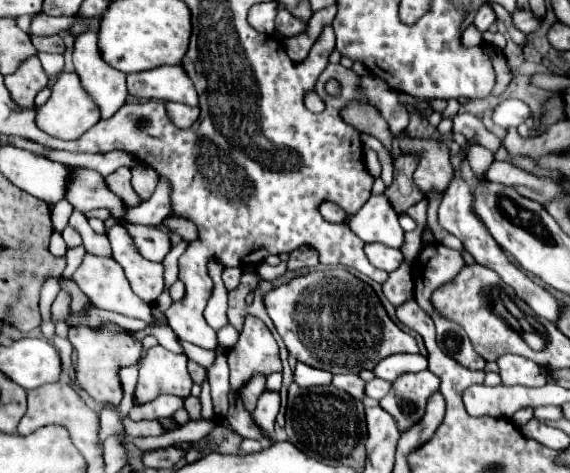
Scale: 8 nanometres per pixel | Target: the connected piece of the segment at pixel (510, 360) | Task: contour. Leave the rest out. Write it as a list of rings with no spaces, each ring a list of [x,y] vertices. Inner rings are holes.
[[[501,355],[497,357],[497,365],[499,365],[499,375],[503,385],[539,387],[547,383],[545,371],[531,359],[519,355]]]

